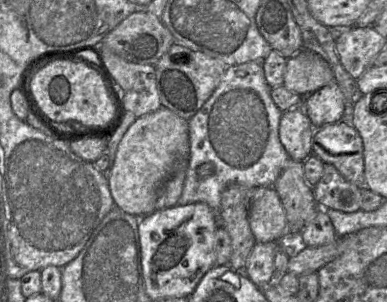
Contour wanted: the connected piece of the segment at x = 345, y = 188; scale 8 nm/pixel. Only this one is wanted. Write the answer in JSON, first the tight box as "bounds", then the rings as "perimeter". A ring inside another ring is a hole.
{"bounds":[313,164,362,213],"perimeter":[[[324,164],[322,176],[313,187],[313,194],[321,208],[353,213],[361,210],[362,188],[347,181],[333,165]]]}

